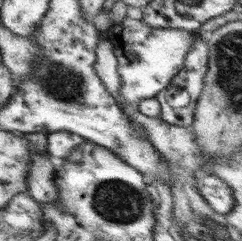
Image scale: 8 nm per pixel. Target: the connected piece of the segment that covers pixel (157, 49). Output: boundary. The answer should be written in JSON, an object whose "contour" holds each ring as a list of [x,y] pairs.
{"contour":[[[125,18],[113,24],[109,32],[115,34],[114,54],[117,58],[117,72],[121,76],[121,87],[119,94],[123,98],[123,106],[139,107],[139,102],[145,98],[155,98],[159,92],[164,92],[171,80],[183,69],[184,61],[189,49],[197,41],[197,31],[187,31],[184,29],[155,28],[145,24],[143,20]]]}

